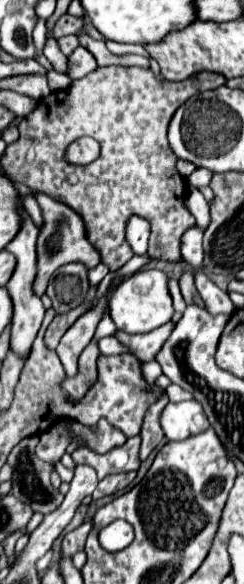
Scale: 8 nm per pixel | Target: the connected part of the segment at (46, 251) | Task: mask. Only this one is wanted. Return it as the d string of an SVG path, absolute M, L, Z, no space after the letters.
M36 194L36 200L42 208L44 228L40 230L40 236L38 236L38 274L34 280L34 294L42 296L56 268L68 262L82 262L86 268L92 268L98 262L102 262L102 256L86 238L86 224L80 214L72 212L72 208L68 208L66 204L60 204L58 200L52 200L50 196L44 196L44 194Z

